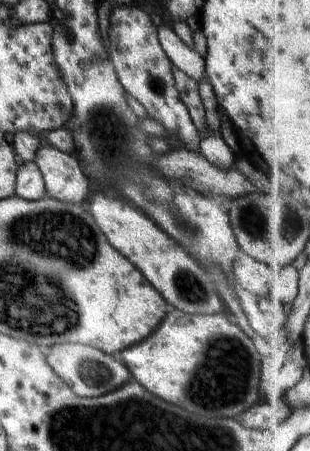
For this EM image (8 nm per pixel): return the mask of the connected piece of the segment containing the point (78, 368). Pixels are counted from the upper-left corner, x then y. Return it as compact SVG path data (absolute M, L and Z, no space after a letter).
M63 343L50 346L45 351L48 353L46 355L48 365L81 398L105 396L108 392L114 391L125 383L132 381L130 371L128 371L128 368L122 362L116 361L110 354L104 353L94 347Z

